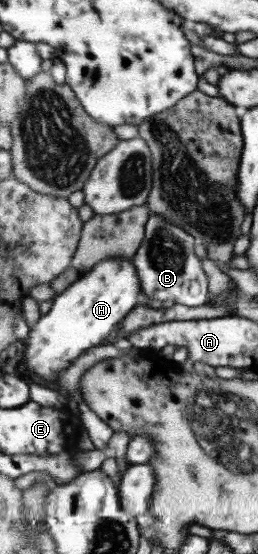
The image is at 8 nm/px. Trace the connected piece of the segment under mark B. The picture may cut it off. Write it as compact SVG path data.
M153 214L148 221L145 239L133 258L137 266L142 292L148 300L172 300L187 307L208 304L208 276L202 270L202 262L194 252L195 235L170 222L162 214Z

